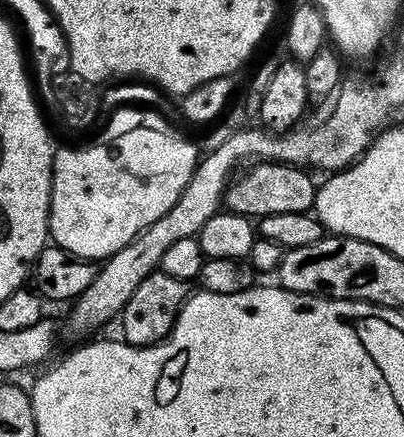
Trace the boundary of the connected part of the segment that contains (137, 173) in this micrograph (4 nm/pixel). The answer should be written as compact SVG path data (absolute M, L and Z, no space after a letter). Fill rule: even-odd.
M162 128L135 130L108 148L89 150L82 154L58 157L57 181L50 193L50 232L53 245L64 248L77 258L105 260L128 244L148 224L160 220L184 192L200 161L200 150L186 138L165 134Z

